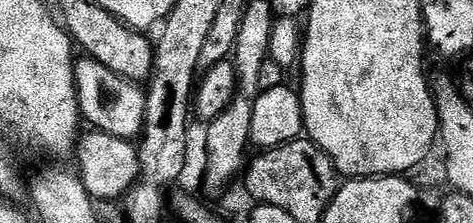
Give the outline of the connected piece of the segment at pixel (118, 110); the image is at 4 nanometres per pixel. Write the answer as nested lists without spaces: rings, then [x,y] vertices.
[[[90,59],[76,60],[75,64],[75,94],[79,100],[79,112],[82,120],[87,121],[92,130],[117,135],[121,139],[134,142],[142,134],[146,92],[136,82],[126,81],[121,75],[109,71],[101,63]]]

